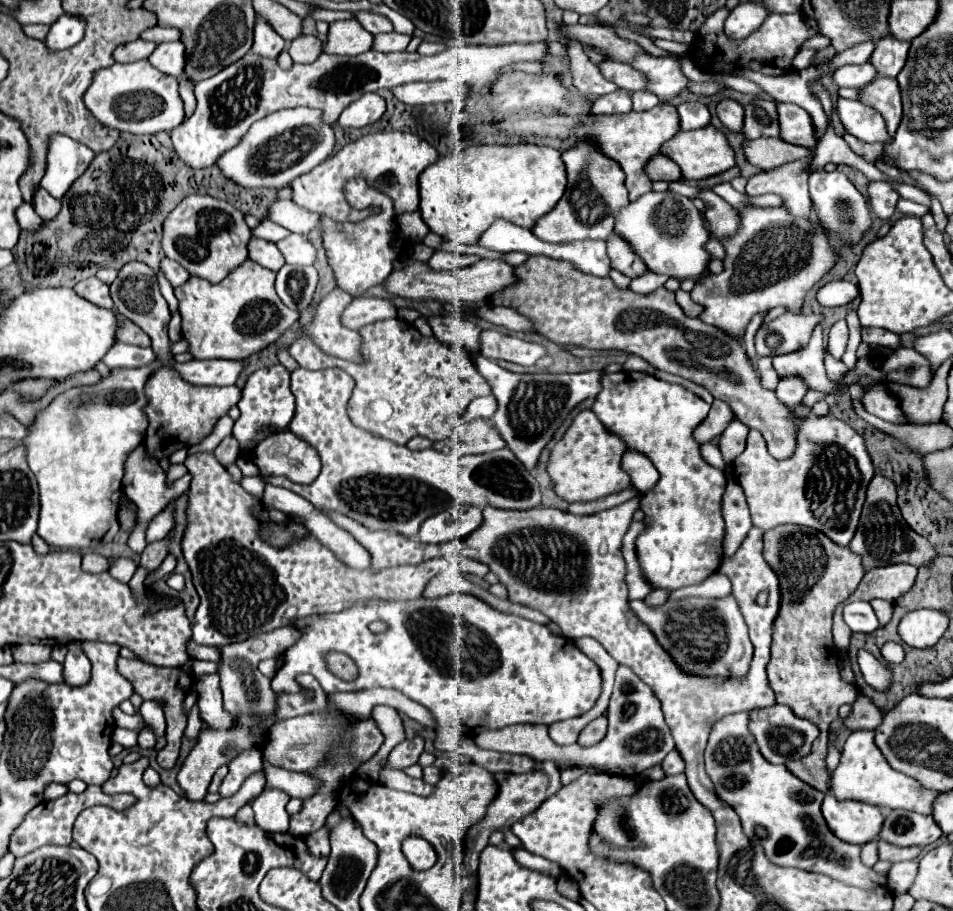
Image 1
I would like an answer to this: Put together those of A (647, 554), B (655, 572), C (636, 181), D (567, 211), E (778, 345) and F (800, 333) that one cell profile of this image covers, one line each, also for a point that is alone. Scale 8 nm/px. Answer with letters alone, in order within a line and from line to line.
A B
C
D
E F

